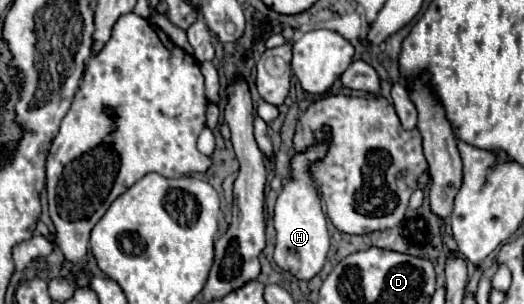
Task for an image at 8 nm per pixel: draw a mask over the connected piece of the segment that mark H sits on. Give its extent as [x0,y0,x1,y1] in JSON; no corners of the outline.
[274,143,330,281]

